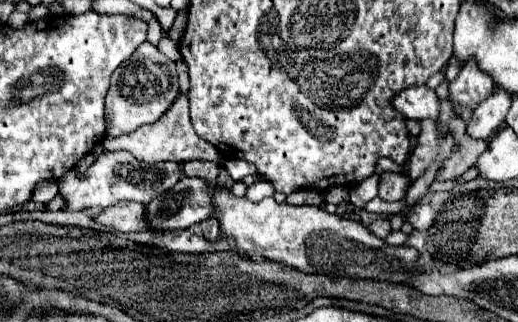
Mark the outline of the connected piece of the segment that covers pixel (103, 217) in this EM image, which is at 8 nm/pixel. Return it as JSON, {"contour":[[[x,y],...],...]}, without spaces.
{"contour":[[[120,201],[118,205],[102,209],[94,215],[94,221],[116,231],[146,231],[144,205],[134,201]]]}

